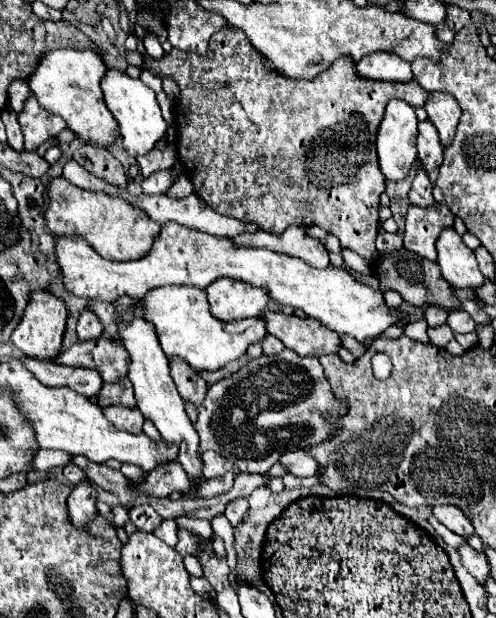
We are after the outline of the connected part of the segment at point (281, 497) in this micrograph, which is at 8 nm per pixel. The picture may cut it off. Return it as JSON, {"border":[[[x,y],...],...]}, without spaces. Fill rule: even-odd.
{"border":[[[318,485],[318,487],[296,487],[296,489],[284,489],[280,493],[272,493],[270,499],[268,499],[268,505],[262,509],[262,511],[250,511],[248,517],[234,527],[234,549],[236,549],[236,579],[238,581],[252,581],[252,585],[256,585],[256,589],[260,589],[264,595],[268,595],[270,599],[274,599],[272,591],[268,585],[264,585],[262,581],[262,573],[260,573],[260,553],[262,553],[262,545],[266,541],[266,527],[276,519],[280,517],[280,513],[286,509],[286,505],[294,503],[296,499],[302,499],[306,495],[334,495],[334,491],[330,491],[328,487],[324,485]]]}

